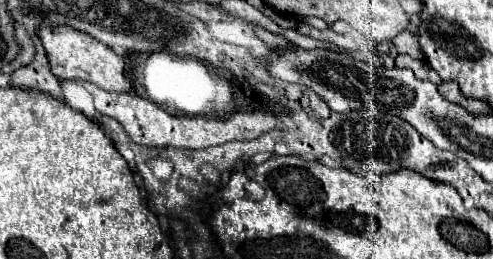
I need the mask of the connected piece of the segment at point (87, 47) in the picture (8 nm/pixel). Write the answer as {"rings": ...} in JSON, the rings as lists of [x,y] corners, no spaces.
{"rings":[[[44,26],[38,28],[38,36],[50,58],[52,72],[62,80],[86,80],[106,92],[132,92],[132,82],[126,76],[126,62],[110,46],[98,42],[86,32],[74,30],[72,26]]]}

